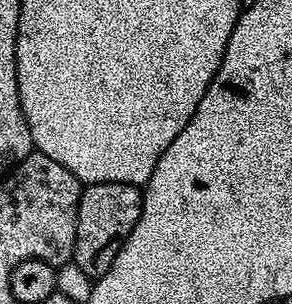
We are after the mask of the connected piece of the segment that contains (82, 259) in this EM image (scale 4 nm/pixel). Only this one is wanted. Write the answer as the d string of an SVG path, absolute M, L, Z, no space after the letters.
M90 183L81 190L71 262L76 263L88 279L98 280L112 268L114 257L120 252L124 238L134 229L143 204L141 188L134 183Z

